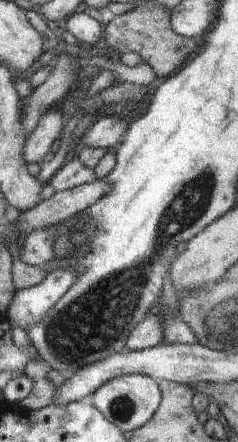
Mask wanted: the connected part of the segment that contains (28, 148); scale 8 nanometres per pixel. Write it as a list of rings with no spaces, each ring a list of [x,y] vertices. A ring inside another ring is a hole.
[[[60,106],[51,107],[40,119],[36,129],[27,137],[23,148],[25,163],[41,163],[45,155],[56,148],[62,133]]]

